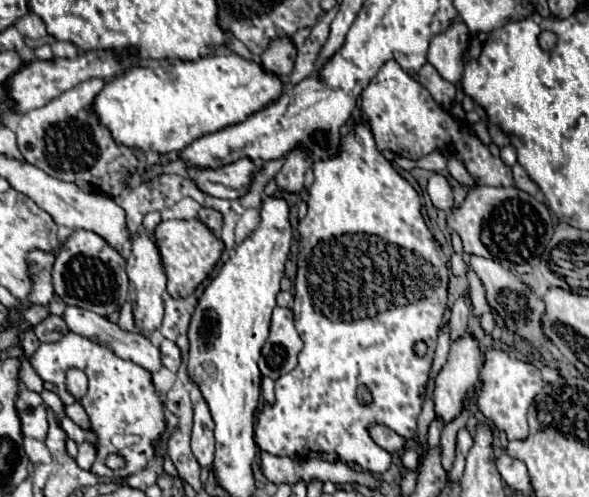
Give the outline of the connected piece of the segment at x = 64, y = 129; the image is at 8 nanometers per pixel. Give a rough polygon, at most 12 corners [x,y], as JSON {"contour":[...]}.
{"contour":[[93,77],[21,115],[25,161],[115,199],[139,161],[93,111]]}

